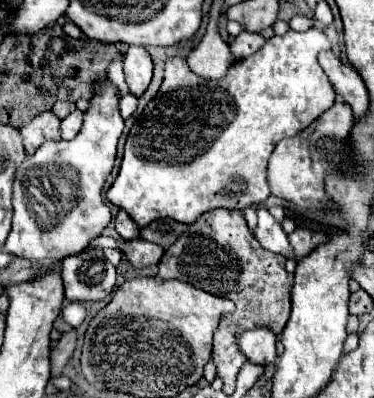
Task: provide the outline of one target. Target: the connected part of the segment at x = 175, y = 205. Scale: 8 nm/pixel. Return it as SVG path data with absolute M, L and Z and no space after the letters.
M288 30L284 36L272 36L252 56L236 60L220 80L196 76L188 68L186 58L168 58L164 82L132 126L120 172L106 192L106 198L126 210L140 228L156 218L192 224L198 216L214 208L244 210L264 204L270 196L266 166L274 146L282 138L302 132L334 104L336 92L318 64L318 54L324 50L332 50L332 42L322 30Z

